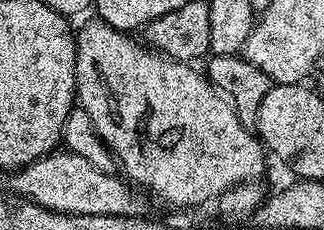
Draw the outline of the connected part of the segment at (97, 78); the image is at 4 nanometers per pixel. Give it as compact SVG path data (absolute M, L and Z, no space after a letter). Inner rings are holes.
M101 19L93 20L88 22L82 30L79 28L76 33L78 42L76 47L76 75L74 76L76 101L80 108L88 111L88 115L92 119L92 123L96 127L102 142L114 154L120 169L123 169L121 172L124 174L127 182L141 187L147 194L153 195L155 198L158 196L160 200L167 201L170 205L195 207L205 206L207 204L206 201L213 202L224 191L228 191L237 185L253 182L267 172L268 153L261 140L251 130L246 129L244 123L240 123L234 106L222 96L221 92L210 82L209 77L206 76L201 68L185 61L174 61L170 57L163 55L163 53L158 53L154 49L147 47L141 40L135 39L133 41L130 38L133 36L129 32L114 29L107 21Z

